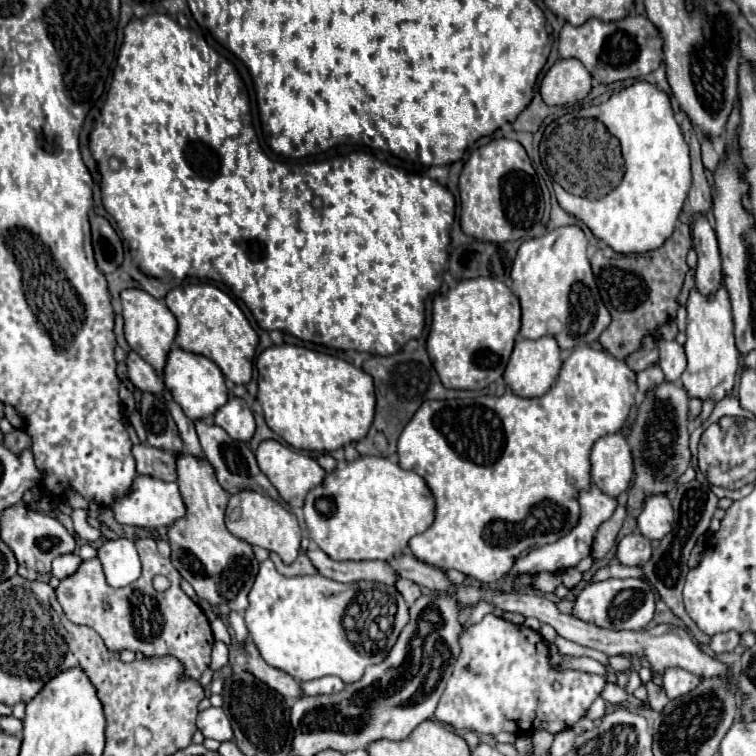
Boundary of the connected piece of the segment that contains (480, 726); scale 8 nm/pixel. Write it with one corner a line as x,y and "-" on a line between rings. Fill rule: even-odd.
486,614
480,624
470,626
462,634
460,656
434,716
458,730
468,728
482,734
506,730
520,736
532,734
534,728
556,734
572,728
596,696
600,696
604,686
604,676
550,668
550,654
538,632
-
554,680
560,680
560,690
552,688

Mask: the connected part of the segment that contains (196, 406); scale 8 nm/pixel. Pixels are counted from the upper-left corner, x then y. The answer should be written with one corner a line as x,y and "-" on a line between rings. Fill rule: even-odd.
174,346
168,354
166,368
164,368
164,386
172,392
174,400
180,404
184,414
192,420
204,420
208,416
214,416
228,402
228,388
222,370
210,358
184,352
178,346

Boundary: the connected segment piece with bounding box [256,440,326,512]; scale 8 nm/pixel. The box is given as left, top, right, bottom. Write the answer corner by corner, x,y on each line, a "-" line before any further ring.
264,440
258,450
256,450
256,460
258,460
258,466
260,470
268,476
268,480
272,482
272,486
278,490
280,498
290,504
290,508
294,512
300,512
300,508
304,506
304,500
306,500
306,494
314,488
314,486
320,486
326,472
324,468
310,456
304,456
302,452
294,450
294,448
288,448
276,440

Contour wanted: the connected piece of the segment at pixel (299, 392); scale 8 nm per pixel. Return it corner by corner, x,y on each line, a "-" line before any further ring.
282,344
264,350
256,360
256,368
258,368
258,402
264,410
266,424
290,446
310,452
314,450
334,452
344,448
346,444
360,442
368,434
374,420
376,392
370,374
356,368
354,364
330,354
308,350
304,346

